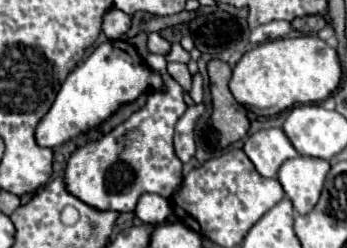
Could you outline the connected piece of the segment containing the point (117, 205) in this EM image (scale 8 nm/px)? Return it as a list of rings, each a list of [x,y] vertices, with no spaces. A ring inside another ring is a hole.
[[[149,54],[147,66],[163,78],[163,90],[151,90],[143,108],[133,112],[123,124],[115,126],[103,138],[77,148],[67,162],[67,190],[99,210],[133,212],[143,194],[151,192],[169,200],[183,182],[183,164],[173,150],[175,124],[187,110],[183,88],[167,72],[165,56]]]

